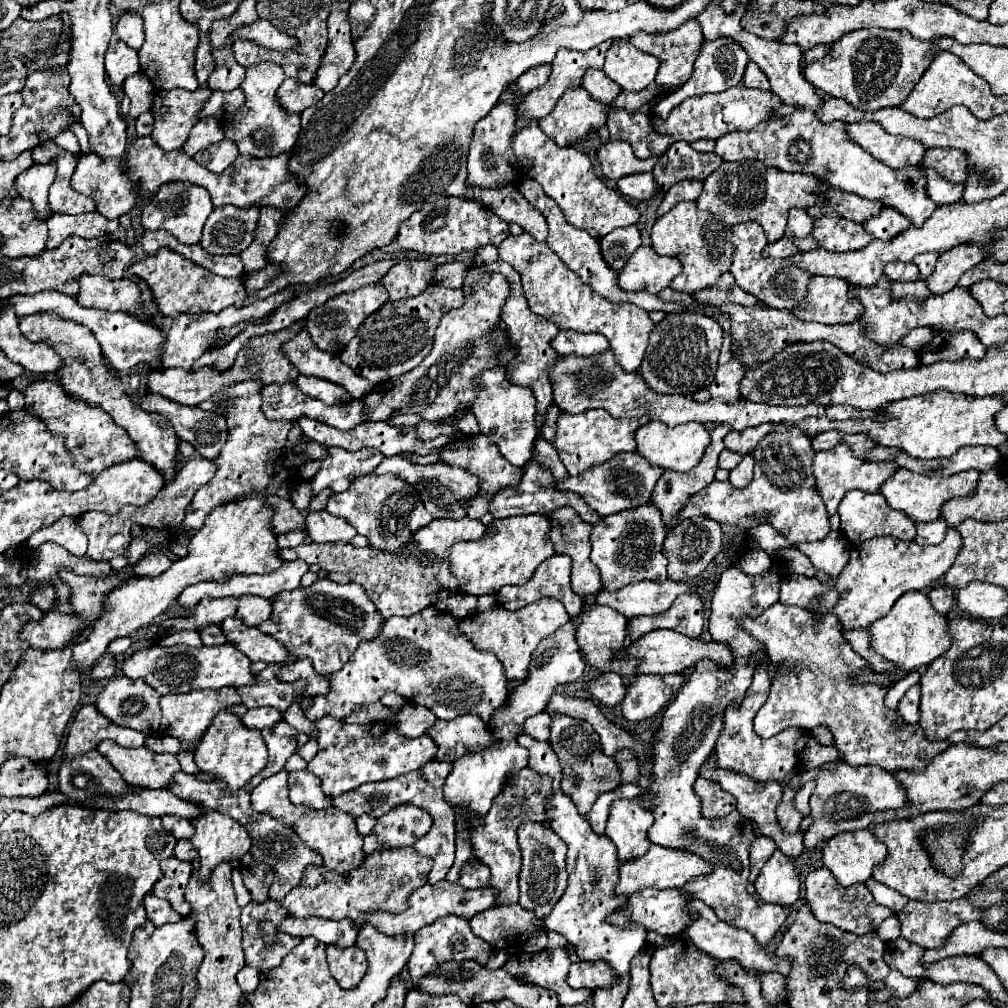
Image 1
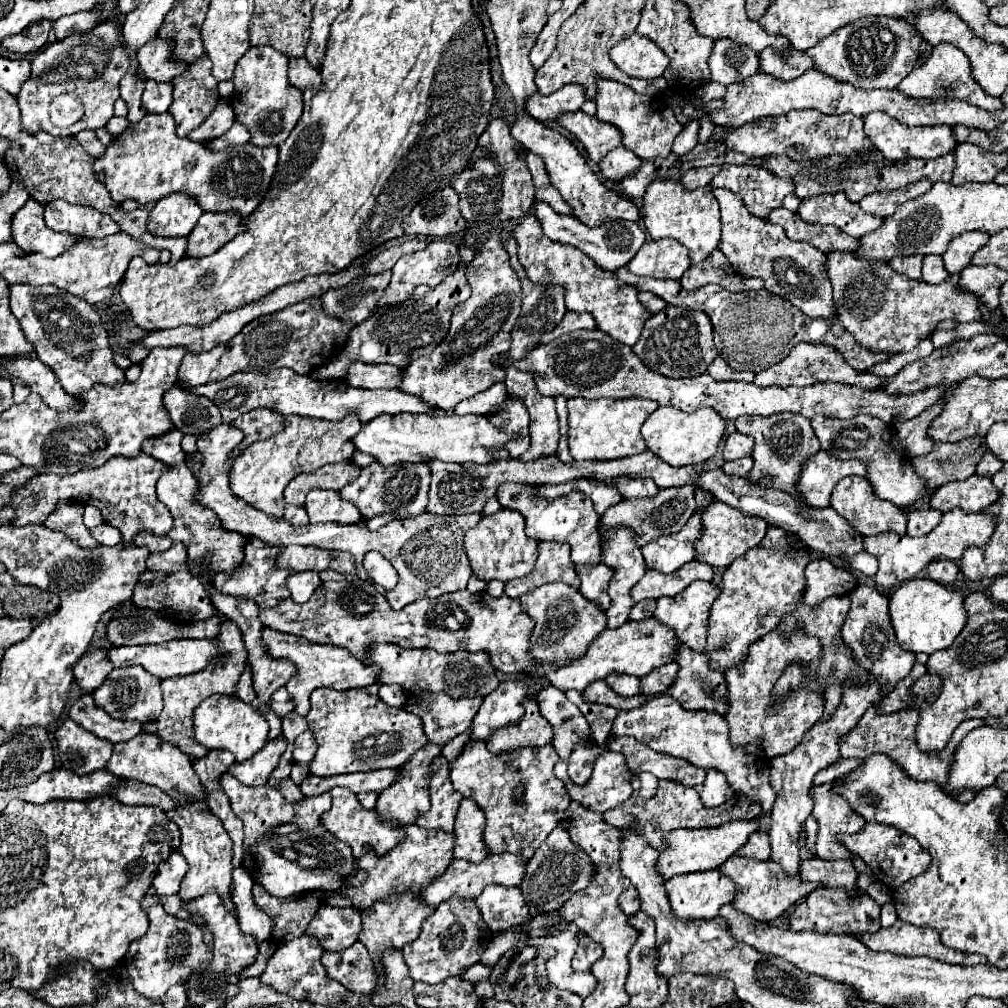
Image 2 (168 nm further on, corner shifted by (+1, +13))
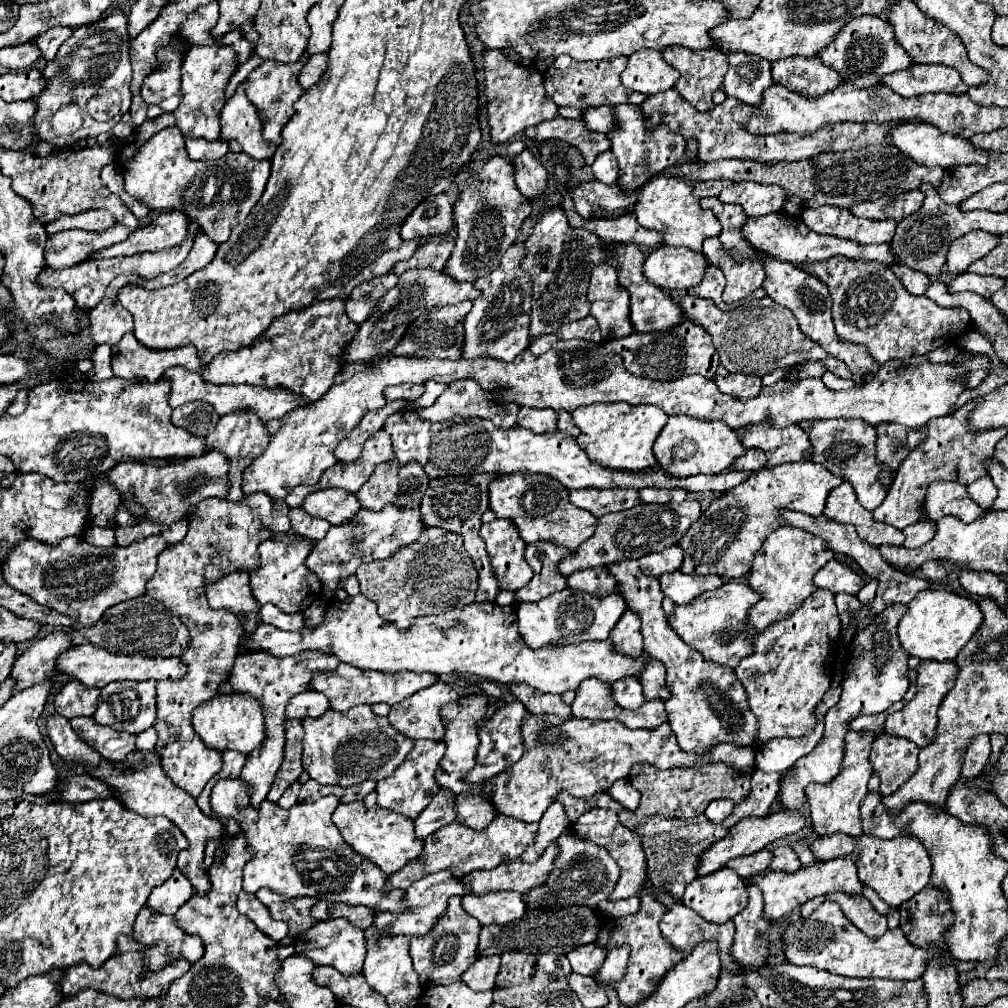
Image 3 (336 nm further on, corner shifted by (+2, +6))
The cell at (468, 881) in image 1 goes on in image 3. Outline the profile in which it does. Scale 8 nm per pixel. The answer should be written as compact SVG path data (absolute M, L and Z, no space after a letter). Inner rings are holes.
M461 792L461 796L455 796L455 812L457 822L473 830L483 830L497 814L489 800L471 792Z

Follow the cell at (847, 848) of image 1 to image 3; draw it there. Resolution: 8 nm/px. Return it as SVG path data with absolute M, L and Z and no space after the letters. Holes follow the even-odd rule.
M847 732L845 736L845 756L839 770L839 776L827 784L809 784L805 788L805 796L809 802L809 816L813 828L819 836L831 836L833 832L847 832L849 836L861 836L861 816L859 806L867 796L867 782L873 774L873 766L869 762L871 744L877 738L873 732Z

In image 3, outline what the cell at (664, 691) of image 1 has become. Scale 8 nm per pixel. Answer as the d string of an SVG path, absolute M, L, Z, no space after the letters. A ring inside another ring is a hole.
M649 660L641 672L641 684L647 700L667 700L671 696L665 684L665 666L659 660Z

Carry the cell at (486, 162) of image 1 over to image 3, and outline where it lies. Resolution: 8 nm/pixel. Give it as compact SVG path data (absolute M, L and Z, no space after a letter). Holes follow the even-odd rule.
M491 158L477 176L471 178L471 184L463 190L459 202L455 204L455 222L457 222L457 240L455 250L449 258L449 264L443 268L445 274L453 276L457 282L473 282L481 276L487 276L501 264L501 256L521 232L525 218L531 214L531 202L521 196L515 186L513 166L505 158Z

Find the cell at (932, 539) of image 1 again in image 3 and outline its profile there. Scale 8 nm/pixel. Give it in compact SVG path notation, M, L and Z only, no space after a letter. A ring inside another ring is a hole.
M919 520L917 524L911 524L903 530L905 534L905 548L919 548L923 544L927 544L933 536L935 536L935 522L931 520Z

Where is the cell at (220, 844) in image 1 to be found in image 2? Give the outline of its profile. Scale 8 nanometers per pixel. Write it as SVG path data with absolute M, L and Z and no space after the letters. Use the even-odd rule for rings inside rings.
M140 733L138 737L134 737L130 741L114 743L114 753L110 757L108 771L112 771L118 777L128 777L128 779L136 779L136 781L142 781L148 785L156 785L180 805L206 803L206 791L204 791L198 775L192 769L190 757L182 755L182 751L176 745L162 741L158 735ZM188 797L192 797L196 803L188 803Z

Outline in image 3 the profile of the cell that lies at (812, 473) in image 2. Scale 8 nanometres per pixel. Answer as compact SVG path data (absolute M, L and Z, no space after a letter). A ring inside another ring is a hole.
M797 462L797 464L781 464L775 468L761 468L753 474L749 474L749 478L745 482L741 482L739 486L735 486L733 490L721 494L719 498L715 498L709 508L701 514L701 518L689 528L689 532L677 542L683 548L683 566L681 572L685 574L717 574L723 578L741 578L749 572L753 556L757 554L757 550L761 548L761 544L765 542L765 538L779 526L785 526L781 512L783 510L797 510L809 516L821 516L823 508L825 508L825 500L827 494L837 488L843 482L843 478L833 476L823 464L815 464L815 462Z

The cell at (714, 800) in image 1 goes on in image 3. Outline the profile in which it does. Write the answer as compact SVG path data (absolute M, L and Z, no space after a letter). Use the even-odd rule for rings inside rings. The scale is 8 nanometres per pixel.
M713 800L707 810L705 810L705 816L711 820L711 822L721 822L725 820L729 814L733 812L733 802L731 800Z

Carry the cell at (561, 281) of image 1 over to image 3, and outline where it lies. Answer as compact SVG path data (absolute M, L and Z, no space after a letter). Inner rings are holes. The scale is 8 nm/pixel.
M601 264L591 274L591 316L597 318L603 340L621 340L633 332L629 320L629 294L617 284L617 270Z

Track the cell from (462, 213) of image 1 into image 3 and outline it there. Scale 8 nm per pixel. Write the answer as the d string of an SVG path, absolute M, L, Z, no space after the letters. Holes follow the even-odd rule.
M445 194L429 196L423 200L401 226L401 238L413 240L423 236L447 234L453 228L453 208Z

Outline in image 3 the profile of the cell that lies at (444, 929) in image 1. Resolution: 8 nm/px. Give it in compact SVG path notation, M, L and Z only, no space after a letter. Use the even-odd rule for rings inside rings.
M453 896L449 898L447 910L439 916L433 930L427 932L427 936L415 936L411 938L411 958L413 968L419 974L419 982L423 988L431 988L437 984L453 984L461 980L461 974L473 960L477 960L477 942L479 942L481 924L477 918L469 916L463 906L461 898Z

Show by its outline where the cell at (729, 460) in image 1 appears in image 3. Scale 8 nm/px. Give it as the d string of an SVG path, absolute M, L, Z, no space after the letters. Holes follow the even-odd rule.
M751 448L751 450L747 450L741 458L737 458L737 460L735 460L733 470L747 470L747 472L755 472L755 470L763 468L765 464L767 464L767 456L765 456L765 452L757 450L757 448Z

